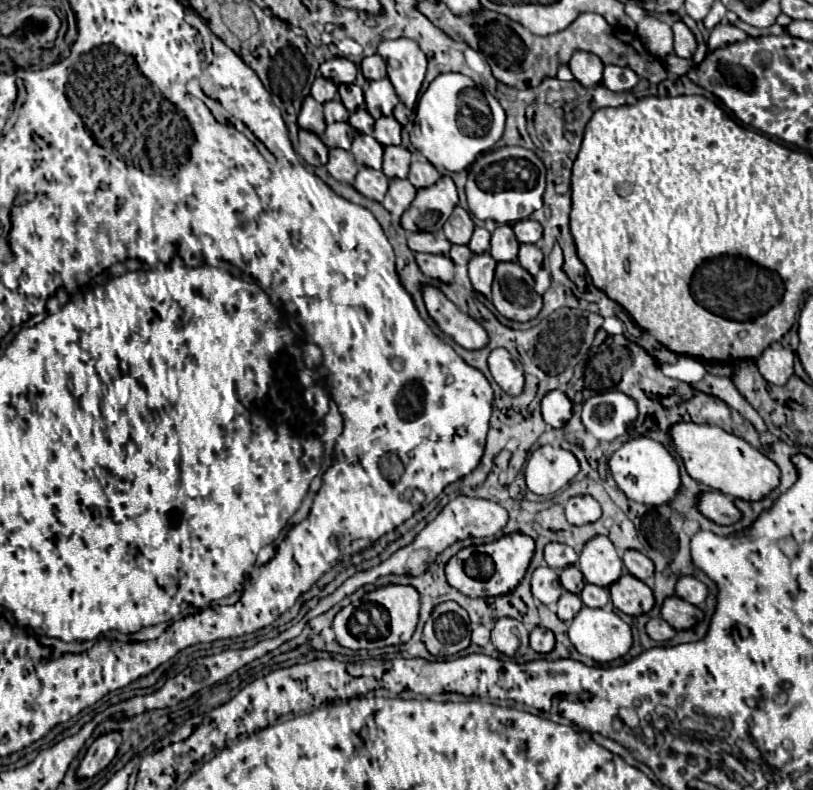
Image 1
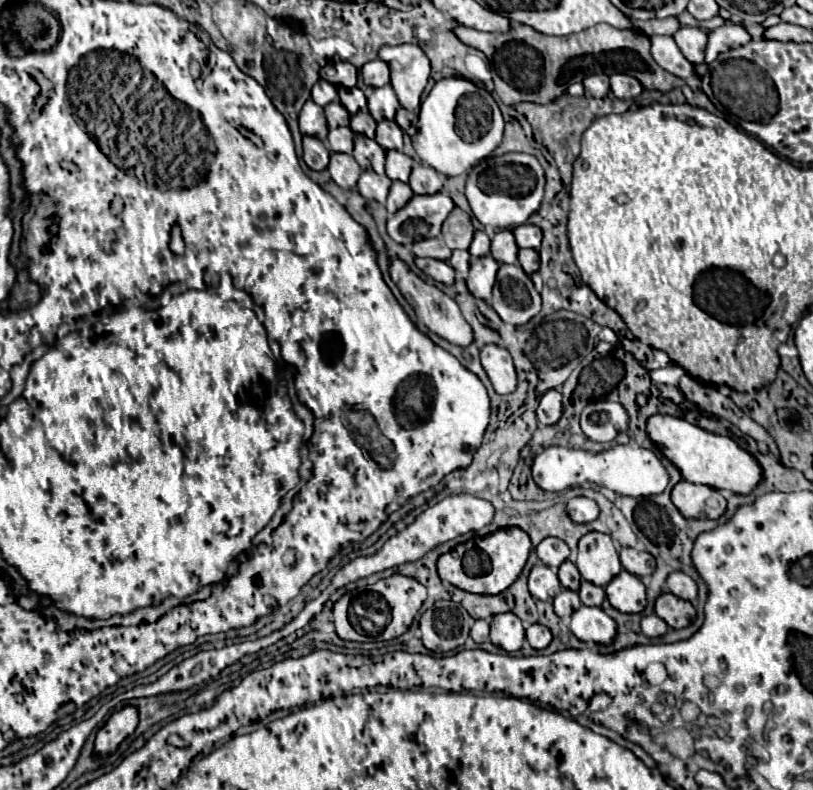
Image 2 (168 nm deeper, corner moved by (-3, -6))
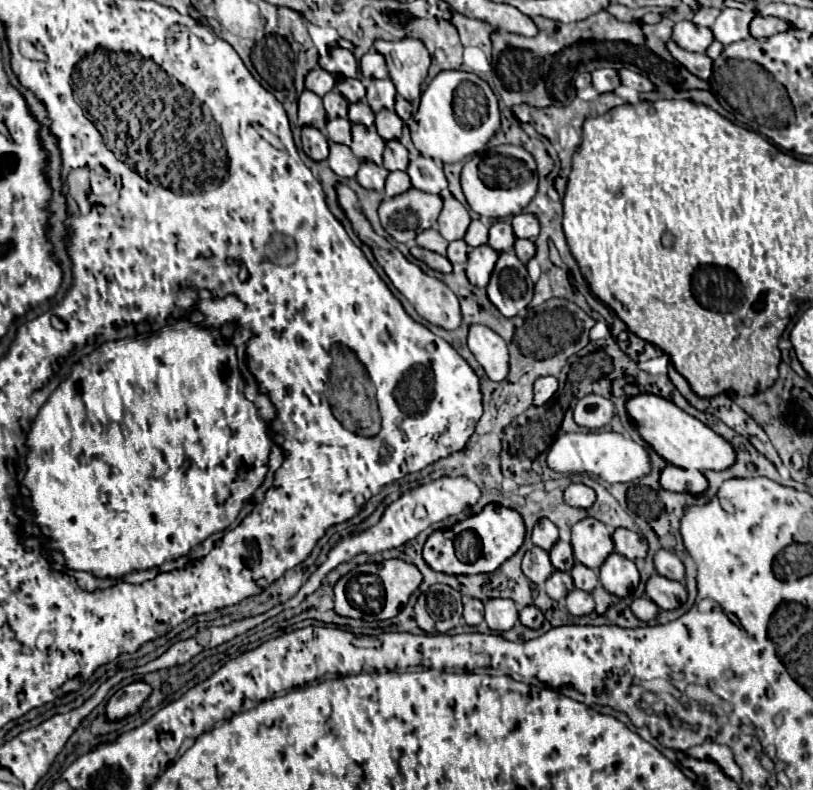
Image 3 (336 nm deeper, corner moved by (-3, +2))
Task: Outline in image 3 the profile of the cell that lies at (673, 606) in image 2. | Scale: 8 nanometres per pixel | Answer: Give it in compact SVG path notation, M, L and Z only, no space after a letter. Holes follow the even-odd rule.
M653 575L647 581L647 595L649 599L665 611L679 609L687 601L687 591L679 581L665 579L661 575Z

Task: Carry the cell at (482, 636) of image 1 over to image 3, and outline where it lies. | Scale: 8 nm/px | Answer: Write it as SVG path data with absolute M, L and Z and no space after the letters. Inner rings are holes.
M469 599L465 601L465 611L463 611L463 619L467 621L467 625L479 625L483 623L483 603L477 599Z

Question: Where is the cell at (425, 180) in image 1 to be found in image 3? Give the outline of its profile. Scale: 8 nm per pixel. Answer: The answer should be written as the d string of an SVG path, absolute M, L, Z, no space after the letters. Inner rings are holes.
M411 151L407 175L411 177L411 185L425 193L441 193L447 187L441 165L437 165L431 157L423 157L415 151Z

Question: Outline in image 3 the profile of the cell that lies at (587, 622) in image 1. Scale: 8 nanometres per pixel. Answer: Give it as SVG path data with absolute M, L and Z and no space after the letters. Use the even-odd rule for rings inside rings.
M573 589L567 595L567 609L575 617L585 617L595 611L595 601L591 593L583 593L581 589Z

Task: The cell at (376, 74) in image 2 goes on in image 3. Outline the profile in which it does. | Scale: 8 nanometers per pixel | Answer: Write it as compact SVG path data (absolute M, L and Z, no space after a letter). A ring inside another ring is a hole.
M377 51L365 53L365 55L361 57L361 61L359 61L359 67L361 67L363 77L369 77L369 79L371 79L371 77L383 79L383 77L389 75L389 73L387 73L387 65L385 65L383 55L377 53Z

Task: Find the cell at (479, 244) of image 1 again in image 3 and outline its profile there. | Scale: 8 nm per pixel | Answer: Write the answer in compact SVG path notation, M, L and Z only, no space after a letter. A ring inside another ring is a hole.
M477 219L477 221L471 221L469 229L467 229L467 235L465 235L465 241L467 245L471 247L479 247L479 245L485 245L487 243L487 227Z

